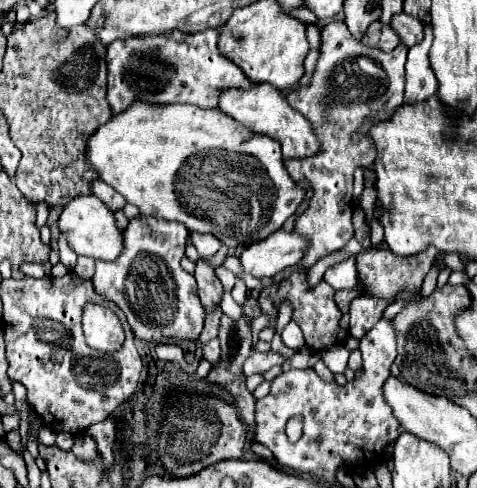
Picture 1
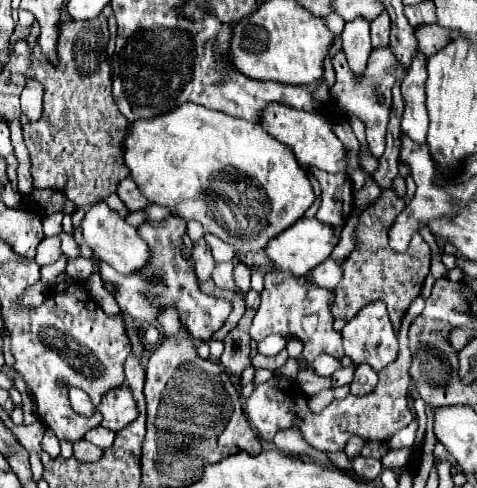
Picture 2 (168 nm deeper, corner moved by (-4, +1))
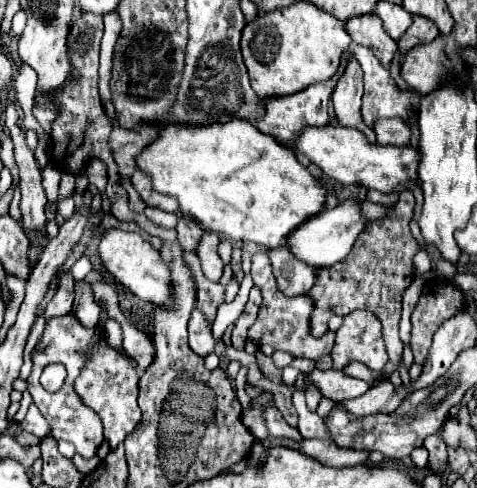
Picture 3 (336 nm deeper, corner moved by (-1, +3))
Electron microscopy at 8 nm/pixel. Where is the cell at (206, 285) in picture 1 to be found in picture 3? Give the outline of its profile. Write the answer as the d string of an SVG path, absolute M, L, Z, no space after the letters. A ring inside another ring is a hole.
M177 212L179 216L179 224L177 224L177 240L181 244L181 248L185 252L195 252L199 242L201 242L201 236L203 236L203 228L189 216Z

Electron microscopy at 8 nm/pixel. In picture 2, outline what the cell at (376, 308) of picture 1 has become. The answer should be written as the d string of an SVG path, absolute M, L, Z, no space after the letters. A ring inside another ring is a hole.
M372 302L368 306L364 306L350 322L346 322L346 326L342 328L342 346L346 356L354 362L354 364L368 364L372 366L372 370L380 372L384 366L388 366L390 362L396 360L398 354L398 340L394 336L392 330L392 322L388 318L386 306L384 302Z

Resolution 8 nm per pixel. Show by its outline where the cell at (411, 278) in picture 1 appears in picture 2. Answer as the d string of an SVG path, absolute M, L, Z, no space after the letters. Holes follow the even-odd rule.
M386 190L380 194L380 198L374 204L370 204L360 214L358 224L356 224L356 238L358 238L356 248L342 262L342 280L340 280L340 286L336 286L336 290L334 290L334 304L330 308L334 318L350 320L368 302L382 300L382 302L386 302L388 316L398 334L398 328L400 328L400 322L404 318L408 304L420 294L422 282L430 272L430 256L432 256L430 246L424 242L424 238L420 234L412 236L408 252L404 252L404 254L394 252L388 246L388 240L382 238L382 232L390 230L390 226L394 224L396 216L402 212L404 206L406 206L406 202L402 198L398 198L394 192Z

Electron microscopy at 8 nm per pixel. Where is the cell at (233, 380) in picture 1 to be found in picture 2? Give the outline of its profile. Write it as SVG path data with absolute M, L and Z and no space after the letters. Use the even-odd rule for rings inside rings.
M250 290L246 294L246 312L238 326L224 338L224 354L220 358L220 364L232 372L234 376L240 376L240 372L250 366L250 324L260 306L260 294Z

